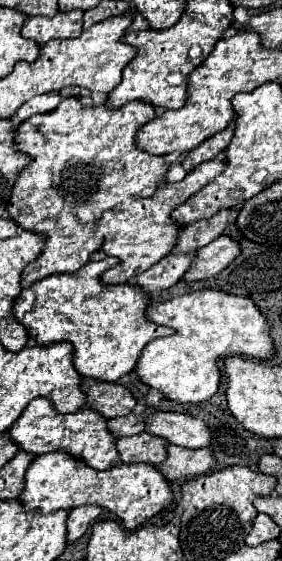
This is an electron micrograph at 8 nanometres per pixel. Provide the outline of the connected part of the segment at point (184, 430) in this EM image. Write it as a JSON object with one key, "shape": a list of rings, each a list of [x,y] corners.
{"shape":[[[156,412],[144,420],[144,432],[164,438],[182,448],[204,448],[210,444],[210,430],[198,418],[176,412]]]}

